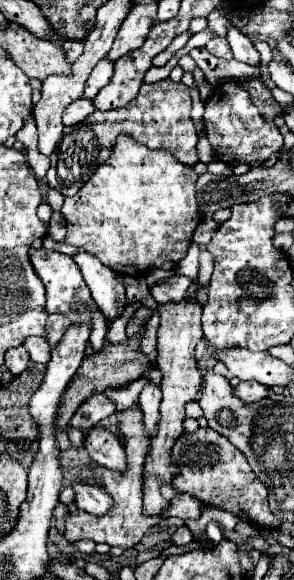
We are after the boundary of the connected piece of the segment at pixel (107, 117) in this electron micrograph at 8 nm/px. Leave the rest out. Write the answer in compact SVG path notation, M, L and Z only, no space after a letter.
M167 78L155 84L143 84L137 98L123 108L107 112L95 110L83 122L75 126L65 126L63 138L59 140L59 146L51 156L47 184L51 188L57 188L63 196L77 194L79 188L91 178L91 174L111 156L111 150L119 134L131 136L135 142L147 146L149 150L165 150L185 166L195 166L199 162L195 152L197 132L191 120L189 88L183 82L175 84Z

